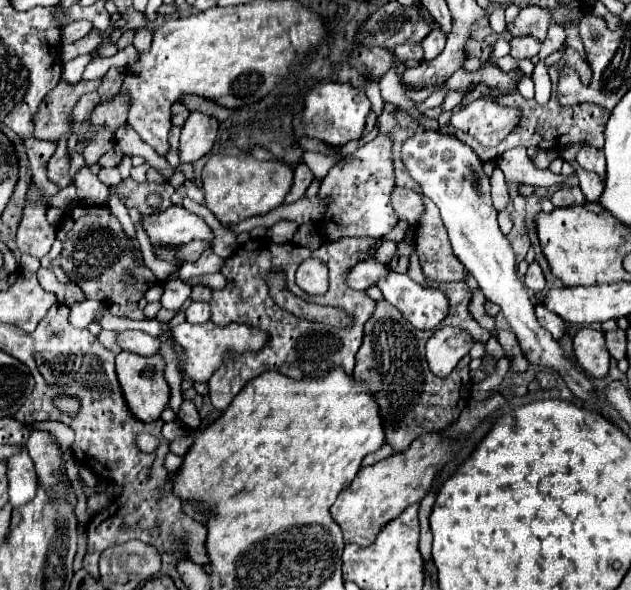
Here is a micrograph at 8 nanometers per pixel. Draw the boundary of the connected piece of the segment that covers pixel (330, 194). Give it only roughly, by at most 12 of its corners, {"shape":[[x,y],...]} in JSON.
{"shape":[[389,135],[323,179],[325,241],[385,237],[395,173]]}

